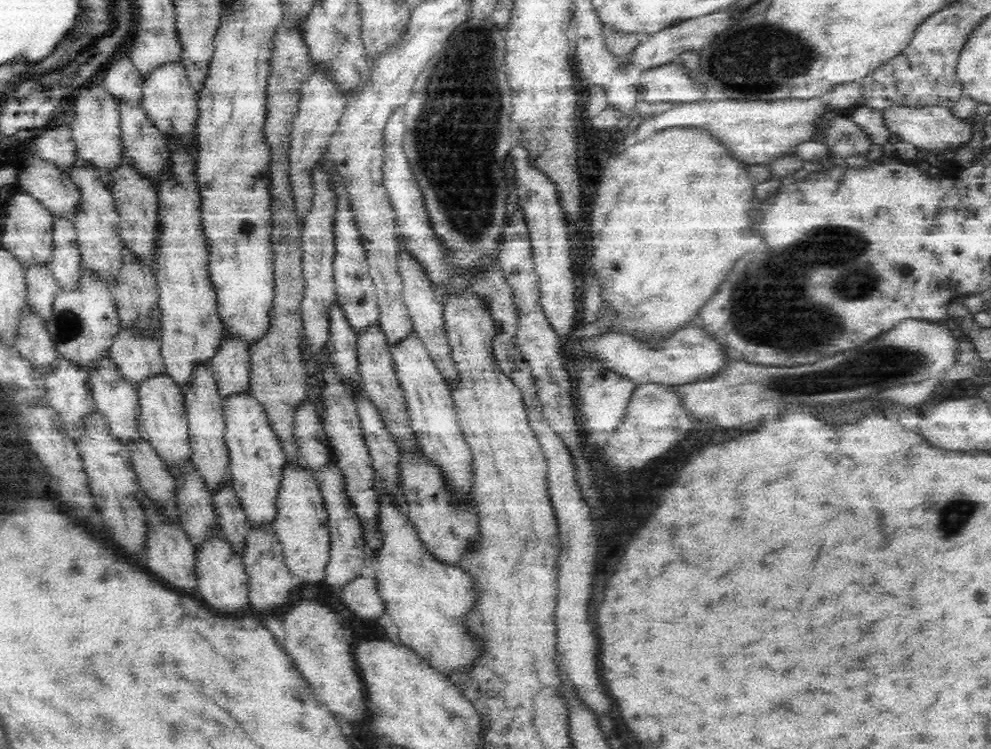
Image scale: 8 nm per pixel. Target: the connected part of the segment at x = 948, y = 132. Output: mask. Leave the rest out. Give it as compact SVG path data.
M888 103L886 106L876 108L879 121L888 135L896 136L898 140L926 148L933 155L948 145L956 146L965 143L970 138L970 124L966 120L960 124L950 112L949 108L940 105L912 105L908 103Z

